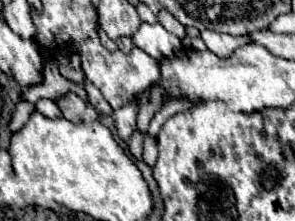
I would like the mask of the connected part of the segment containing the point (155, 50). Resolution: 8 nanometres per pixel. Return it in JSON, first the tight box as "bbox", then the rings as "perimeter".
{"bbox":[132,23,182,61],"perimeter":[[[142,23],[138,33],[132,35],[132,41],[136,43],[136,47],[140,47],[142,51],[146,51],[150,57],[158,61],[166,57],[174,57],[174,49],[182,49],[180,39],[170,35],[160,23],[156,25]]]}

